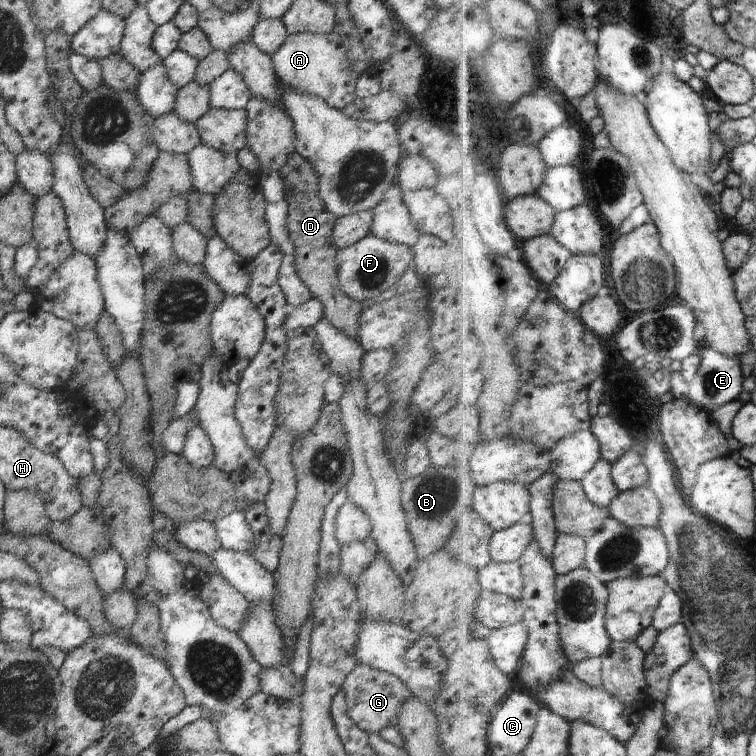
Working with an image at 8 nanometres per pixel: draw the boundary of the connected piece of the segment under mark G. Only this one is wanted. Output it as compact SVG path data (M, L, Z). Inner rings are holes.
M362 664L346 676L341 690L345 694L350 720L369 734L379 734L382 728L397 724L402 704L412 698L409 688L397 676Z

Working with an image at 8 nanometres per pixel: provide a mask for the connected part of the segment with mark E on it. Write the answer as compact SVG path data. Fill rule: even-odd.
M704 344L701 353L701 367L692 381L692 400L702 408L720 408L739 400L744 392L744 368L742 356L730 356L714 346Z

